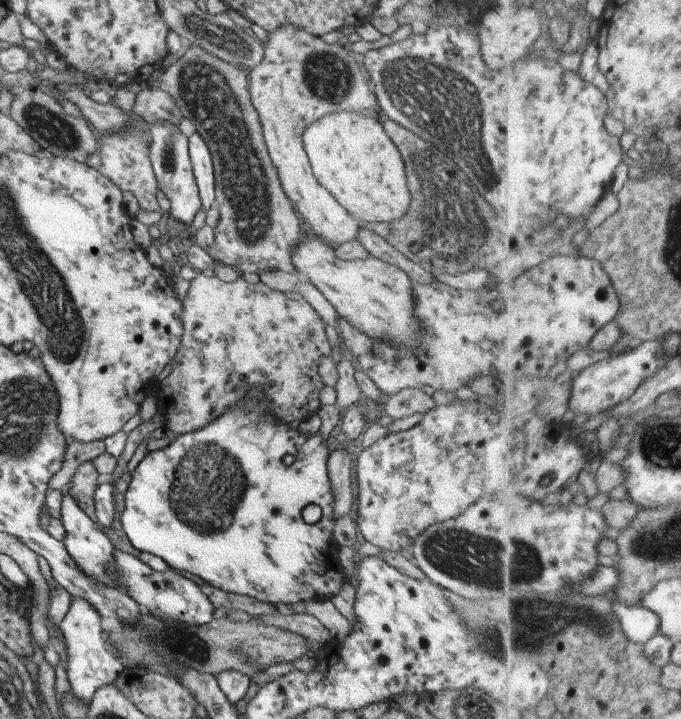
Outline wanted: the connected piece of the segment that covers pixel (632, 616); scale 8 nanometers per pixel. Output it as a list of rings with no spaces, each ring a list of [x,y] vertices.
[[[618,601],[612,604],[614,617],[621,623],[625,635],[646,646],[662,632],[662,617],[642,605],[626,605]]]

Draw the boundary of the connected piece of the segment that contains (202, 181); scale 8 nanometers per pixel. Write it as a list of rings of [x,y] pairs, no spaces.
[[[196,132],[189,138],[189,160],[199,191],[201,206],[207,211],[216,205],[213,159],[208,146]]]

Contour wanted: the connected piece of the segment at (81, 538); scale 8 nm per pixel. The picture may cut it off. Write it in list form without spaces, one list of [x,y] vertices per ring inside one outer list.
[[[66,488],[62,490],[62,521],[65,527],[64,547],[76,567],[90,579],[105,585],[106,587],[128,594],[119,583],[119,578],[112,568],[115,562],[115,548],[108,536],[100,530],[99,526],[90,517],[88,517],[79,505],[69,496]]]

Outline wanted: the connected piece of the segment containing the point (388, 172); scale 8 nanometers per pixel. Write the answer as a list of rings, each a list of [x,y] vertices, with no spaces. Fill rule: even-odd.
[[[354,110],[328,114],[308,124],[301,133],[301,140],[318,183],[362,226],[370,222],[398,221],[407,214],[411,195],[405,167],[400,152],[387,136],[378,118],[368,117]]]

